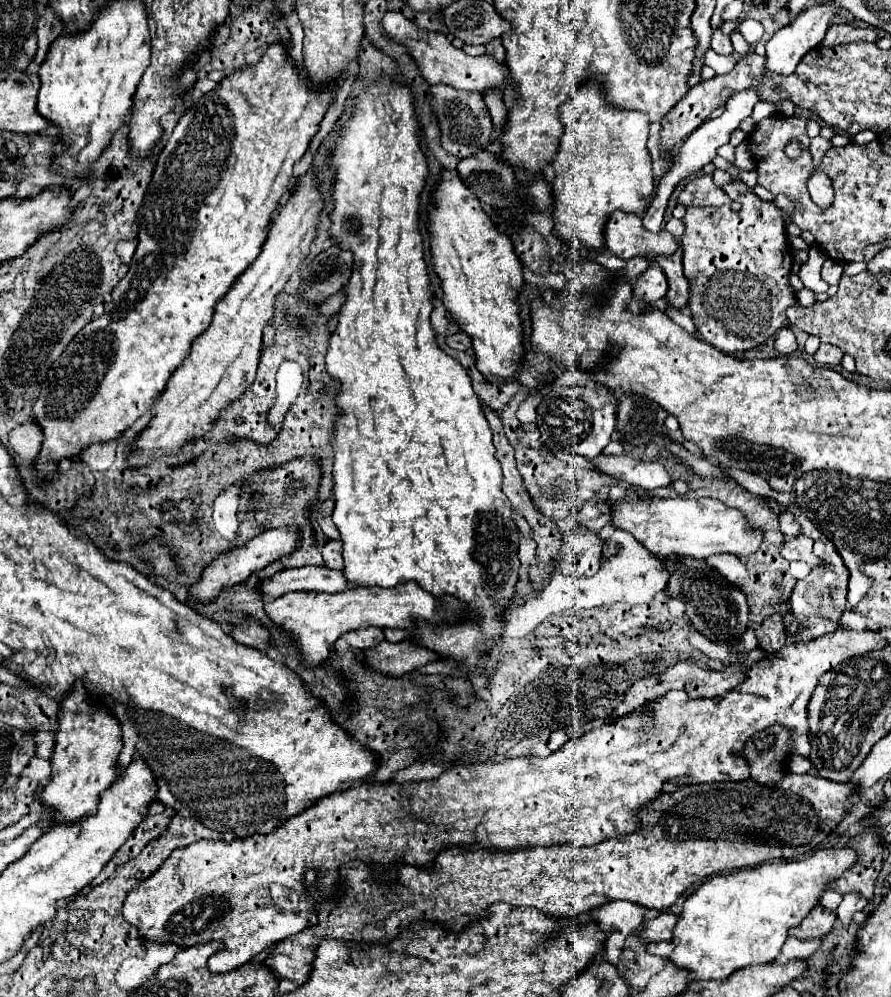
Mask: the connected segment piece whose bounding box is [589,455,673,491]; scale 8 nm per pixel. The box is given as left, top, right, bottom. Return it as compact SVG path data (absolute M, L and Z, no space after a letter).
M597 455L593 461L589 461L597 471L617 479L625 481L633 487L643 487L647 491L657 487L667 487L673 483L669 473L663 469L661 463L653 461L639 461L627 455Z

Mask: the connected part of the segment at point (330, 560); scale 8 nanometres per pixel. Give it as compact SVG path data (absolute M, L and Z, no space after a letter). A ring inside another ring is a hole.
M327 541L323 545L323 551L321 551L323 559L325 559L325 565L329 569L341 569L343 565L343 557L341 557L341 541Z

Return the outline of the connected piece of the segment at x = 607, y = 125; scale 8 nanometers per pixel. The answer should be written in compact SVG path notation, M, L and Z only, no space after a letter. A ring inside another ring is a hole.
M587 81L563 107L561 122L564 126L559 151L553 159L555 179L553 179L553 233L571 253L579 253L589 259L589 251L603 251L603 231L615 209L625 213L645 213L649 201L655 193L655 177L651 171L651 155L645 147L649 135L649 117L637 111L613 109L601 95L599 81Z

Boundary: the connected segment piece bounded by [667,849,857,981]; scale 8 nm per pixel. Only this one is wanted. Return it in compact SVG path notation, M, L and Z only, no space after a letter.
M827 849L817 851L815 855L803 859L803 861L789 861L789 863L763 863L757 867L737 869L727 875L715 875L707 879L685 903L679 913L677 925L673 929L671 943L675 945L673 953L667 957L677 969L687 971L687 977L691 981L701 979L727 979L731 973L751 967L751 965L763 965L773 961L781 945L787 939L787 931L795 925L799 925L801 919L807 917L809 909L817 905L817 897L821 891L825 891L825 885L841 877L845 869L853 867L853 861L857 859L857 853L853 849Z

